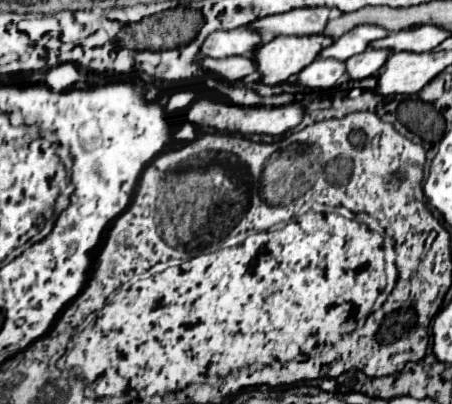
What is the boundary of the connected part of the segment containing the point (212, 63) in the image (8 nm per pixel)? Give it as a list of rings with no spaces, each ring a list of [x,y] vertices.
[[[197,56],[197,64],[207,70],[207,72],[213,72],[225,80],[241,80],[245,78],[247,74],[253,74],[255,72],[255,64],[251,58],[245,58],[245,56],[229,56],[229,58],[223,58],[223,60],[215,60],[215,58],[203,58],[203,56]]]

